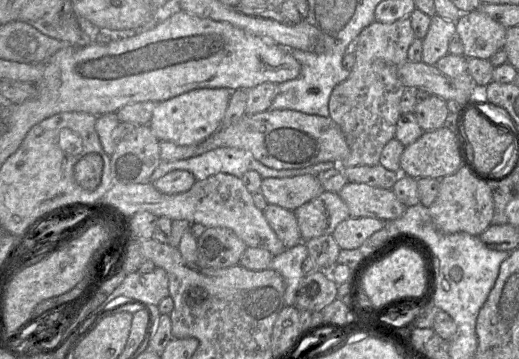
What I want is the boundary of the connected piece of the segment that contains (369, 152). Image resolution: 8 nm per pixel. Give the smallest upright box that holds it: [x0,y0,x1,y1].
[329,17,415,167]

